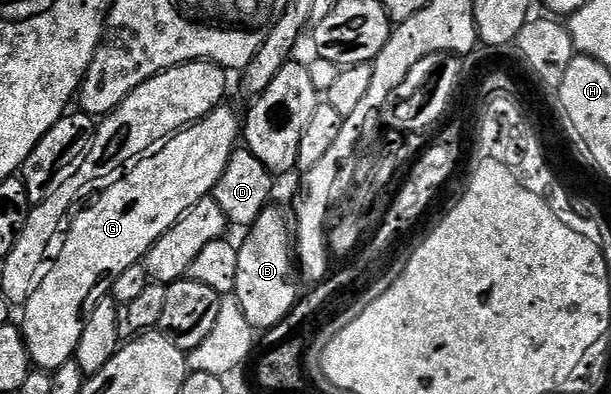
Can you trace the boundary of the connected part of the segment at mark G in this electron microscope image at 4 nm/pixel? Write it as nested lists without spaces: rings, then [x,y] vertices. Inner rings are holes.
[[[228,106],[216,108],[206,114],[205,119],[170,136],[152,154],[140,157],[132,166],[126,167],[116,179],[109,182],[114,184],[104,185],[106,188],[98,194],[97,200],[91,201],[82,212],[72,213],[67,224],[69,240],[61,244],[61,264],[55,265],[53,272],[46,276],[44,273],[38,279],[31,298],[23,306],[25,321],[20,321],[19,324],[21,331],[25,333],[29,359],[38,369],[56,370],[76,357],[79,338],[85,325],[87,305],[94,299],[93,291],[97,288],[98,297],[110,295],[113,280],[119,278],[119,274],[123,274],[127,266],[142,263],[151,246],[159,242],[159,238],[167,234],[167,230],[171,230],[175,222],[179,222],[181,215],[191,210],[191,206],[198,204],[204,196],[212,193],[223,170],[227,170],[227,162],[234,148],[238,147],[242,132],[243,120],[240,115],[237,117]]]

